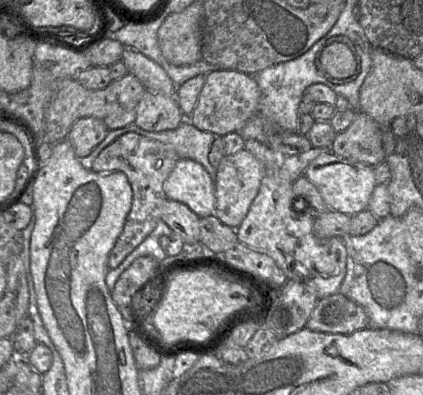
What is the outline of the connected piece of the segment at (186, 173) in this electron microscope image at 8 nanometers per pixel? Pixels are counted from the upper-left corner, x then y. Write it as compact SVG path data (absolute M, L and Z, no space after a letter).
M180 159L171 171L163 190L167 199L185 204L199 218L214 214L214 184L205 168L191 159Z

